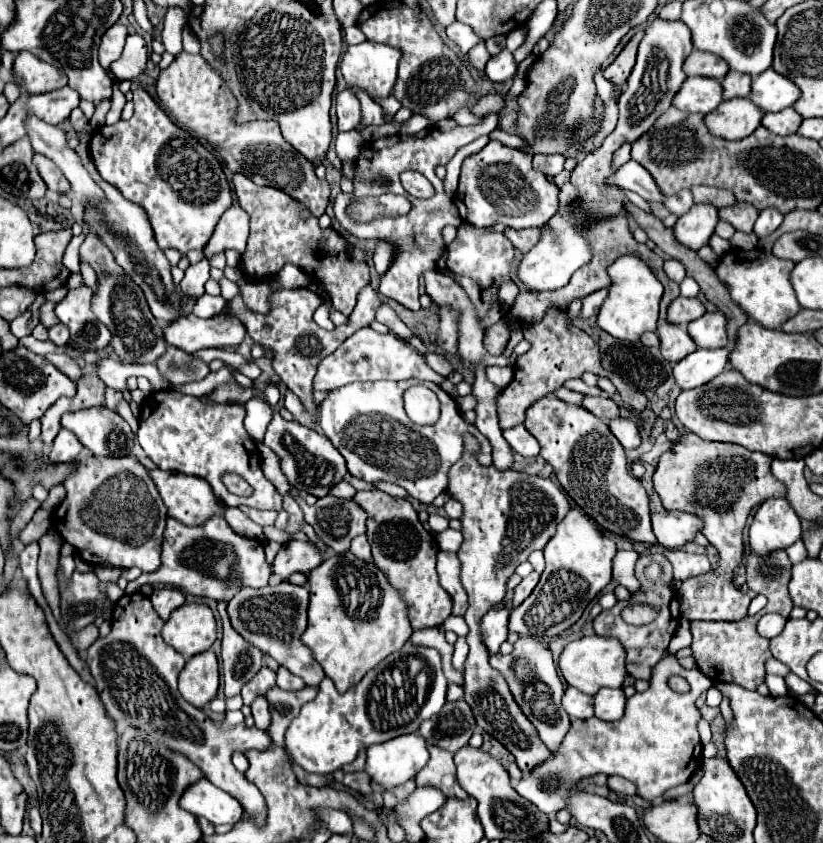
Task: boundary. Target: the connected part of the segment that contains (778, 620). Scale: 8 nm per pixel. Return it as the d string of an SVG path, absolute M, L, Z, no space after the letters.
M765 614L757 622L757 632L771 640L771 638L775 638L775 636L779 636L783 632L785 622L787 622L787 618L783 618L781 614Z

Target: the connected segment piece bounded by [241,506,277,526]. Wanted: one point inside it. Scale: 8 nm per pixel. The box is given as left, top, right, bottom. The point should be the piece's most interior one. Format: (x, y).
(263, 518)

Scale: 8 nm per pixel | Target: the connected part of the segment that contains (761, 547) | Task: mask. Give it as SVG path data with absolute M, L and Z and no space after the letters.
M767 498L755 512L755 522L749 528L749 550L767 554L779 548L789 548L801 538L801 518L795 514L785 498Z

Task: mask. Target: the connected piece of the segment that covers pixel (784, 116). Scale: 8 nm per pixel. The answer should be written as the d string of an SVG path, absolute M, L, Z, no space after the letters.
M785 108L783 112L777 112L777 114L765 114L761 120L761 124L767 130L771 130L773 134L779 134L779 136L795 134L801 122L803 122L803 116L799 116L793 108Z

